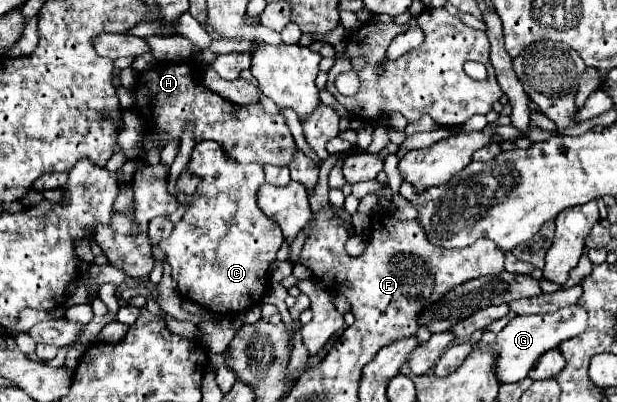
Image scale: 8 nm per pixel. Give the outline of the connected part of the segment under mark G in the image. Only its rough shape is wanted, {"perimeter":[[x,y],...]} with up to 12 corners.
{"perimeter":[[577,305],[519,315],[497,334],[501,385],[525,379],[545,351],[583,333]]}

